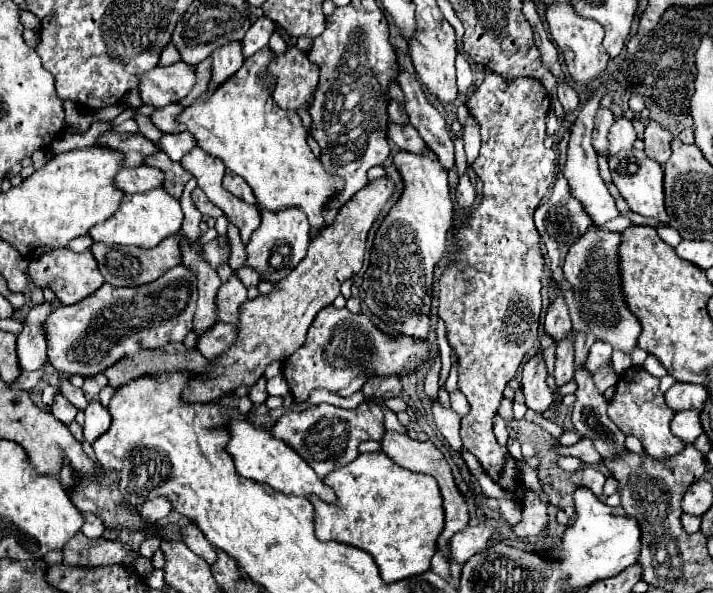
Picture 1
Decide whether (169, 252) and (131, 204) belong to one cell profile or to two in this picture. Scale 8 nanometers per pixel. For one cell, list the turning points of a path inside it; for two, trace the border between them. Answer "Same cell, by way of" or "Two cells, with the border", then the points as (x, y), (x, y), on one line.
Two cells, with the border (95, 243), (137, 246), (138, 248), (150, 249), (154, 246), (160, 245), (160, 242), (163, 242), (164, 238), (178, 236)

